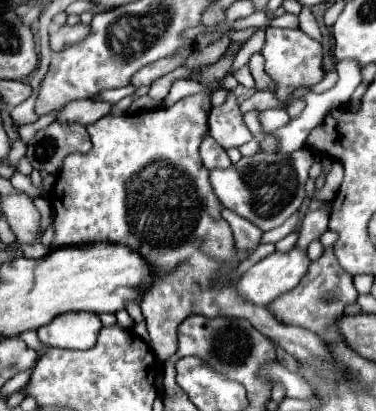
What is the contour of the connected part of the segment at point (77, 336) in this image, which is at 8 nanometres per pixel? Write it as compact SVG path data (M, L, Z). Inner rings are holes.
M60 314L54 322L38 328L44 348L86 350L94 346L102 322L98 314Z

